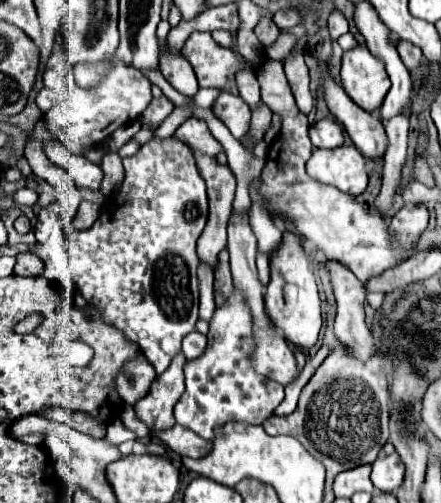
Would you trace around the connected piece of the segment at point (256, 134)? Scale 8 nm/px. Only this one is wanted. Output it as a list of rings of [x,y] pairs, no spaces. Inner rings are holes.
[[[261,102],[257,108],[253,108],[253,116],[251,116],[251,128],[247,132],[247,136],[251,140],[261,140],[265,130],[271,124],[271,110]]]

